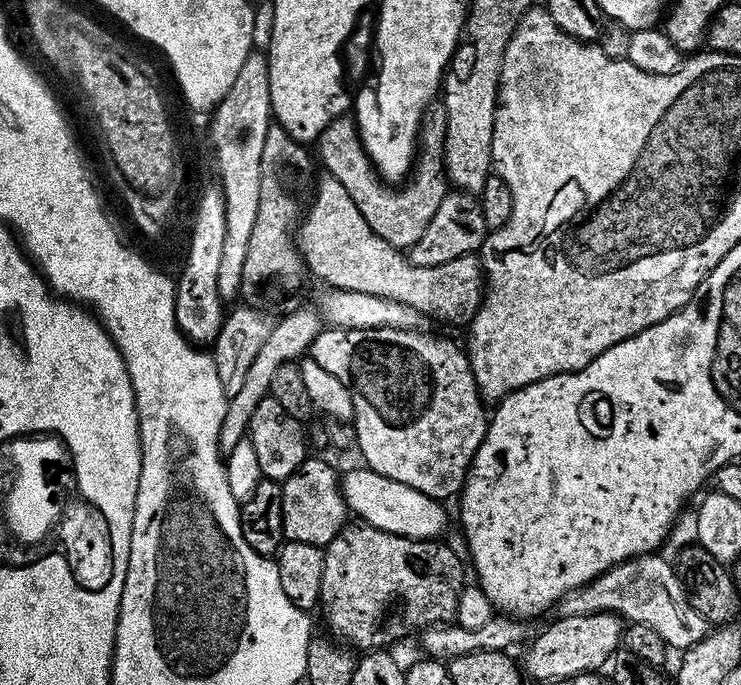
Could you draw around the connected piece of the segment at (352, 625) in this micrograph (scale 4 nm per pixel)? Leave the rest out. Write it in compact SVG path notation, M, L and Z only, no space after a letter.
M352 522L324 549L318 604L321 609L324 607L325 622L345 640L340 639L345 645L353 649L360 648L359 650L380 650L385 646L392 646L388 644L410 635L412 631L415 633L433 624L451 621L456 615L460 590L466 584L464 575L466 569L450 547L439 539L415 540L378 530L363 522Z

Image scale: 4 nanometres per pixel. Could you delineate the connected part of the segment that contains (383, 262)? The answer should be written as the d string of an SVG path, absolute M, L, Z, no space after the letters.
M324 174L314 185L314 195L310 207L298 228L298 247L301 256L307 258L306 268L321 280L321 285L329 288L341 288L358 294L374 294L378 298L386 298L394 302L402 302L402 306L410 306L418 310L425 318L433 316L436 320L445 320L448 324L467 325L480 308L486 291L484 265L480 263L479 255L454 258L454 262L442 262L442 266L418 266L401 249L390 246L358 214L358 206L354 206L354 198L346 194L342 182L338 178Z

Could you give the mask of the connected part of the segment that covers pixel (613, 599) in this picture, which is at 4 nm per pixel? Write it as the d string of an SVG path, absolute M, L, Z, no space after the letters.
M659 554L636 556L614 565L577 592L569 592L560 601L558 612L560 616L614 612L625 621L650 626L650 630L661 636L672 650L694 646L710 631L708 621L690 606L680 579L676 577L675 567L667 564Z

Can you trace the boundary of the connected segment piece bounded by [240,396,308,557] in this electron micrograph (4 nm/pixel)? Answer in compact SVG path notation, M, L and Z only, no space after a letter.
M269 396L263 399L258 404L254 414L251 415L251 420L248 423L248 439L257 451L258 466L261 475L264 477L260 480L252 498L243 501L240 511L240 525L243 528L243 537L246 544L251 549L255 550L258 554L266 557L271 557L273 553L279 549L283 543L284 531L282 530L282 506L281 506L281 490L282 486L278 482L283 482L296 472L298 466L308 458L306 446L308 447L308 436L306 430L303 430L303 421L294 418L292 415L287 414L286 410L282 409L282 404L277 399Z

